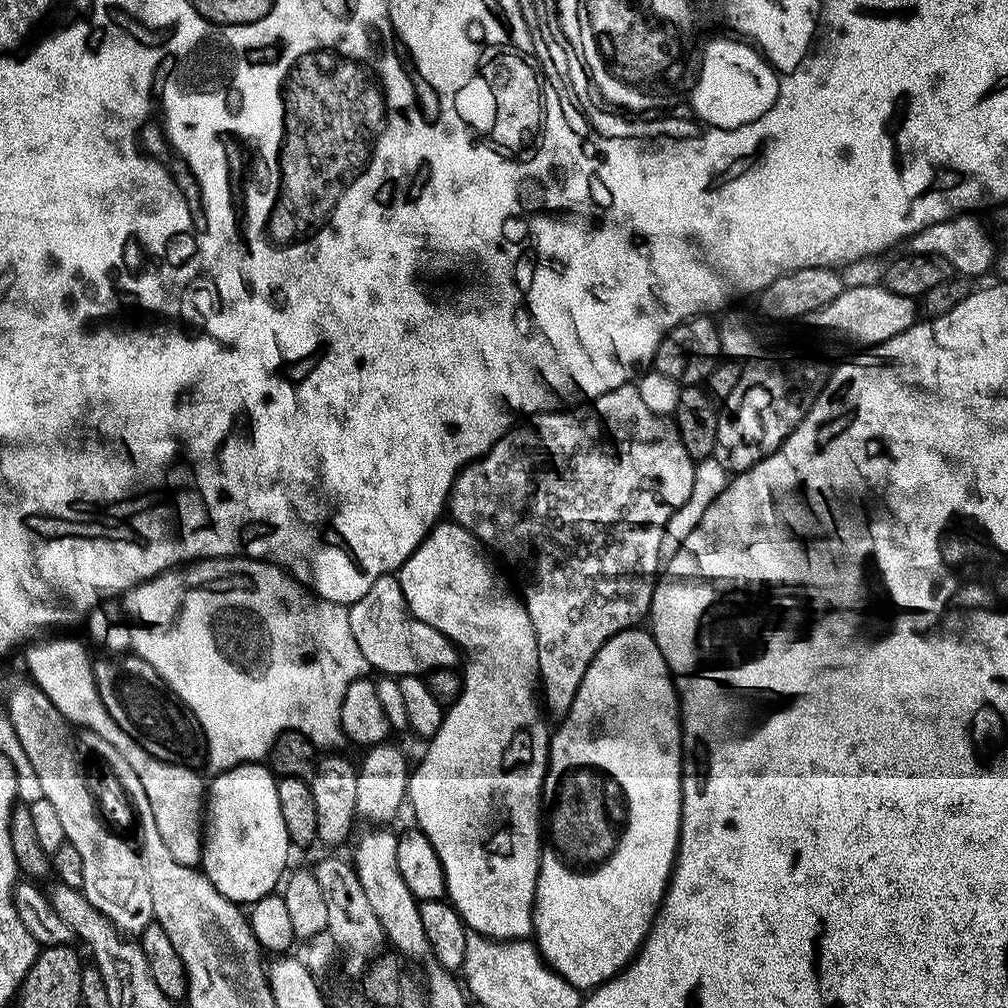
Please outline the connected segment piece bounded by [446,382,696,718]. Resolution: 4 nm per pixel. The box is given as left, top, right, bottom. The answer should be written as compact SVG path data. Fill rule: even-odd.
M629 382L620 388L612 388L606 394L577 408L580 408L577 412L568 412L572 410L542 412L517 423L485 456L461 468L456 480L452 483L452 495L449 496L446 505L450 516L452 512L451 519L455 523L467 528L485 549L493 548L494 551L500 552L501 558L510 567L516 568L517 574L520 575L520 580L524 583L524 592L522 591L524 609L530 614L530 622L534 626L538 646L538 666L540 667L538 684L542 689L542 704L549 713L552 711L556 718L568 715L570 706L578 694L578 686L594 654L598 654L601 646L614 634L627 628L637 627L641 623L640 619L643 616L645 619L649 615L652 592L656 588L656 575L662 568L660 555L662 530L670 514L674 514L674 510L678 510L678 506L682 506L686 498L690 498L690 486L694 486L694 470L696 469L696 464L690 458L690 454L686 454L686 446L682 446L680 435L676 433L675 423L654 414L654 410L649 410L642 402L635 383Z

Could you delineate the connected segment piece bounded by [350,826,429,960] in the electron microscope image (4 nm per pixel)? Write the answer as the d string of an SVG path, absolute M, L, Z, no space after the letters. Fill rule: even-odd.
M376 826L372 832L364 832L360 836L360 841L356 844L356 853L350 856L351 863L358 874L358 882L362 882L362 890L366 890L366 899L370 901L370 907L374 910L374 915L378 918L378 922L382 922L382 930L384 931L387 943L401 957L409 956L412 960L420 960L423 956L429 955L428 943L426 942L426 930L422 930L422 914L420 913L420 905L416 896L402 879L402 870L398 870L398 836L394 831L384 826Z

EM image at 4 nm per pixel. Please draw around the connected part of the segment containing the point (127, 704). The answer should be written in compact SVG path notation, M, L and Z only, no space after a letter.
M112 654L108 660L97 659L92 665L94 682L102 698L102 706L150 755L168 764L200 766L206 760L204 732L192 711L174 694L158 670L135 654Z

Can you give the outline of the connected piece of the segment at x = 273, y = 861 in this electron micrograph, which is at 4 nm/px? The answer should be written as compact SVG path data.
M262 762L228 768L212 779L208 788L210 826L207 825L202 842L200 866L208 881L227 900L248 906L269 895L268 886L279 885L292 851L279 809L277 779Z

